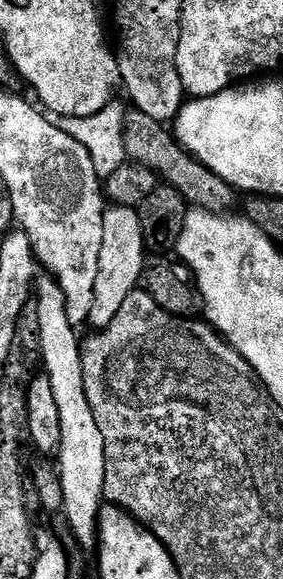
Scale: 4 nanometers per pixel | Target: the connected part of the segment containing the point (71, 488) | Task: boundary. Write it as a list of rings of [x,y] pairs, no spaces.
[[[42,276],[36,282],[36,305],[40,316],[40,348],[42,349],[42,366],[44,377],[51,381],[53,397],[60,411],[60,444],[56,451],[56,469],[60,488],[62,489],[61,513],[66,514],[66,522],[74,533],[74,538],[84,549],[93,551],[100,538],[100,519],[104,499],[104,476],[106,475],[106,457],[104,456],[104,432],[100,432],[100,424],[96,424],[96,416],[92,412],[92,404],[88,404],[88,396],[84,392],[84,364],[82,363],[82,342],[78,338],[79,331],[68,320],[68,304],[64,300],[64,288],[54,278]]]

